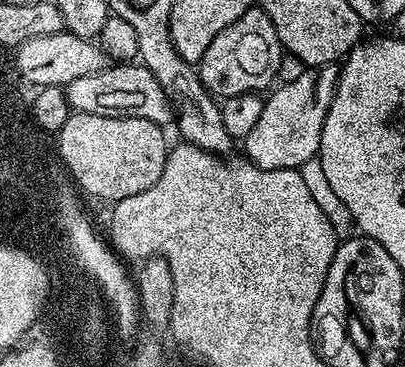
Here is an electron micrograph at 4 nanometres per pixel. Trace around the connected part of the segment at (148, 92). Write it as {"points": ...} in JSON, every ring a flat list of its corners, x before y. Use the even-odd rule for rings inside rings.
{"points":[[112,64,94,76,78,76,66,88,69,107,77,114,110,116,111,118,141,118,168,124,173,121,172,103,158,80,142,64]]}

